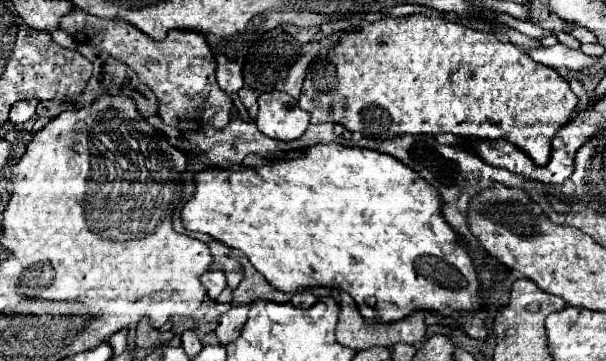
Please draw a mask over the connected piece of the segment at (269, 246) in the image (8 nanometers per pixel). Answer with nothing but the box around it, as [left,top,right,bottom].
[182,143,482,323]

